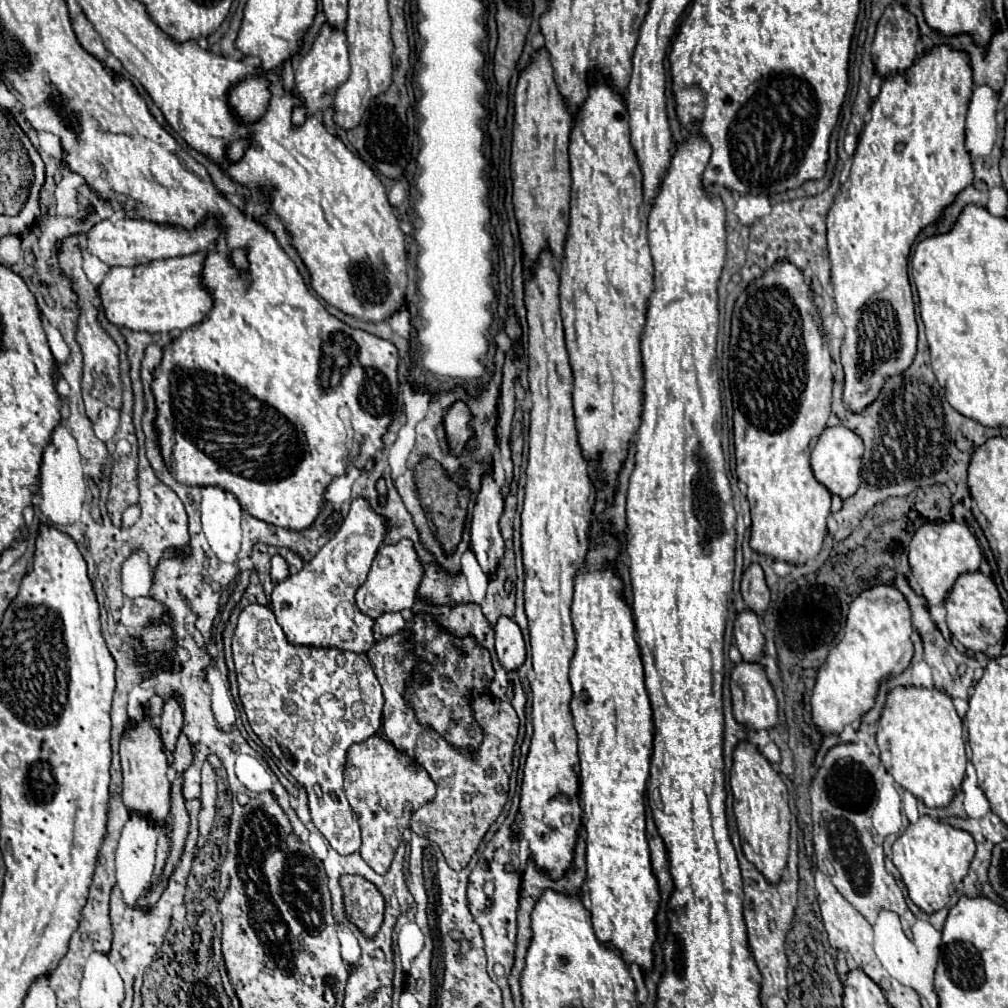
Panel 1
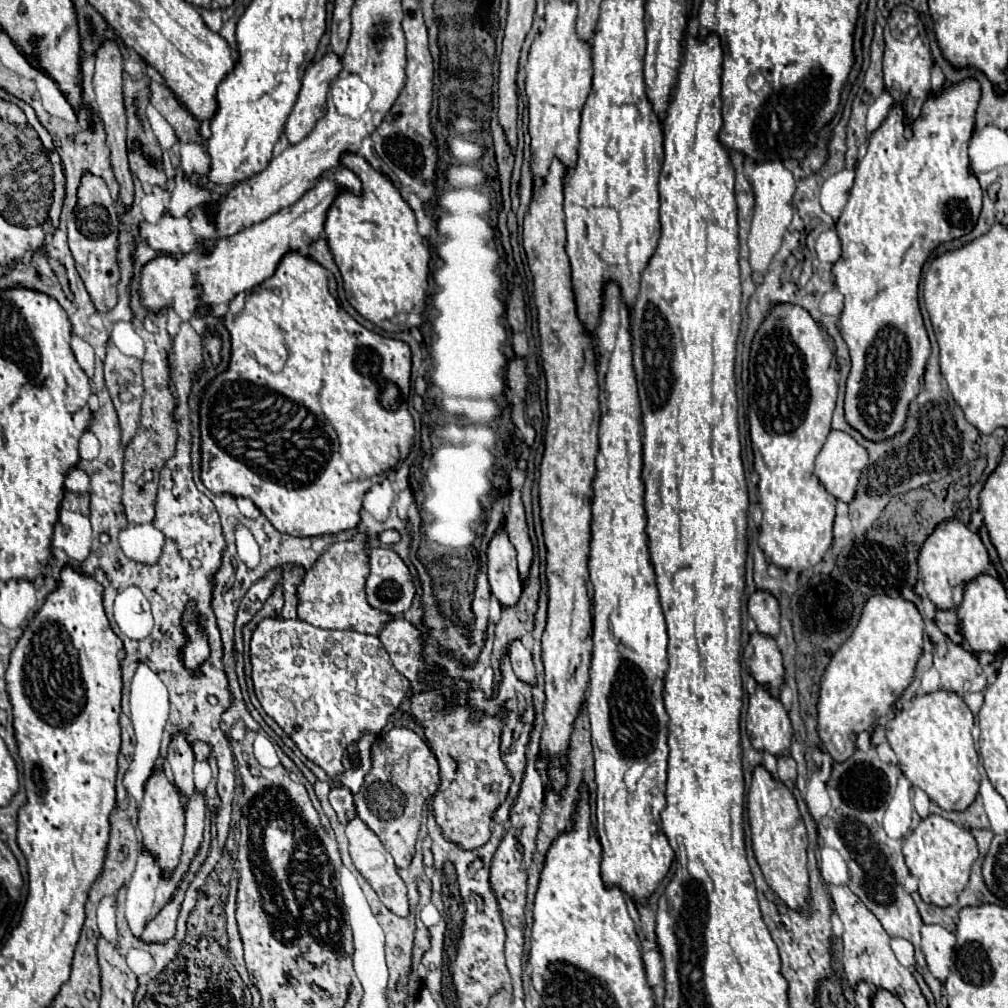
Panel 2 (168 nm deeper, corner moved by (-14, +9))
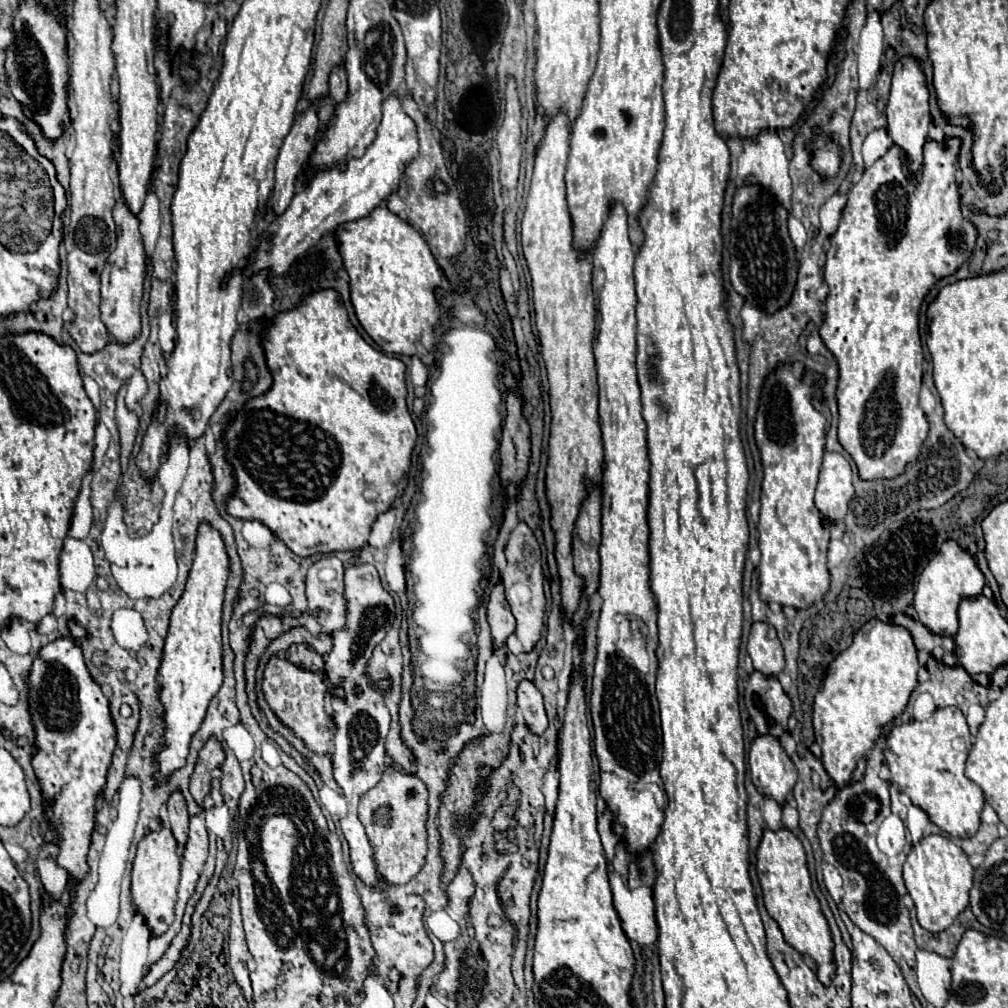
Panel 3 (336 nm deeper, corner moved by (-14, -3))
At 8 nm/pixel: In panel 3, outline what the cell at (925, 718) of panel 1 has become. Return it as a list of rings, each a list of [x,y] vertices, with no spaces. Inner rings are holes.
[[[937,708],[929,720],[911,720],[901,726],[893,726],[885,744],[885,762],[891,770],[891,780],[911,798],[911,802],[923,808],[929,818],[947,834],[969,838],[979,830],[979,816],[985,804],[983,790],[965,776],[965,762],[971,752],[971,732],[965,716],[957,708]]]

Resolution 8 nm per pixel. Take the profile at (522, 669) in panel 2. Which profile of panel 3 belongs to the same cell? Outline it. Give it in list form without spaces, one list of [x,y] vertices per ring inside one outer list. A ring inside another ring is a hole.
[[[521,680],[517,688],[517,706],[523,712],[527,726],[541,734],[547,728],[547,716],[543,708],[543,698],[531,680]]]

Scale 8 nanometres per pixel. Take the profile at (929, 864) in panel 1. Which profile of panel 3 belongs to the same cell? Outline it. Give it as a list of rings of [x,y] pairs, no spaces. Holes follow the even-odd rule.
[[[931,834],[921,838],[907,856],[903,864],[903,880],[907,892],[911,894],[919,924],[929,932],[943,932],[953,924],[953,920],[969,906],[969,890],[973,886],[973,866],[969,864],[963,848],[953,844],[947,836]]]

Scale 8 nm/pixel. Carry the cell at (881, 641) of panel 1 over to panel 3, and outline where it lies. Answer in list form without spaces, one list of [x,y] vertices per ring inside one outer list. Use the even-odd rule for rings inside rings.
[[[877,618],[869,620],[861,634],[855,634],[853,644],[829,664],[825,682],[815,696],[813,728],[823,752],[823,766],[837,786],[851,780],[857,760],[873,746],[883,726],[905,710],[917,686],[917,668],[917,648],[911,632]]]

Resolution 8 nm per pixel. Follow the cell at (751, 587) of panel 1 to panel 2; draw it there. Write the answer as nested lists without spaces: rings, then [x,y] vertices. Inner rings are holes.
[[[753,592],[749,596],[749,618],[755,622],[757,632],[769,638],[777,638],[779,628],[779,604],[769,592]]]

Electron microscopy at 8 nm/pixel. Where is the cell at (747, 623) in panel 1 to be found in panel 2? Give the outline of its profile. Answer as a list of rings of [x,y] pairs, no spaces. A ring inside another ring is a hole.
[[[753,632],[743,652],[743,658],[755,682],[767,688],[771,696],[779,698],[779,686],[785,680],[785,670],[783,670],[783,658],[781,658],[781,652],[777,650],[775,640]]]

